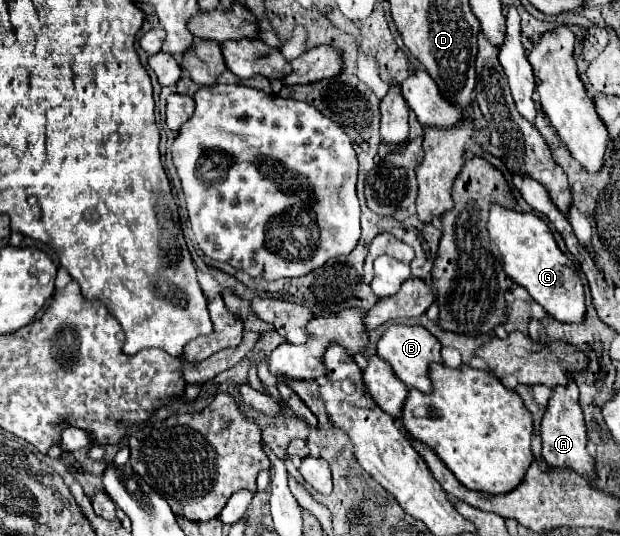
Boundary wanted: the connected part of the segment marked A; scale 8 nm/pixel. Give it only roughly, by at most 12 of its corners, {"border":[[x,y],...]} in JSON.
{"border":[[555,386],[541,438],[549,466],[593,478],[579,390]]}

